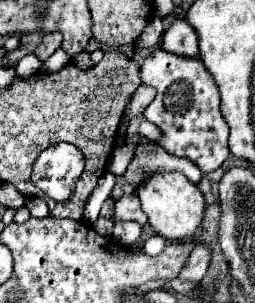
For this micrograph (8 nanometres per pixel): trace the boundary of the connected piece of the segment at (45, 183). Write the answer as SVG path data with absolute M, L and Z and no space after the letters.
M59 143L39 153L33 163L31 181L53 201L65 203L73 197L75 183L79 181L83 169L83 153L71 143Z

